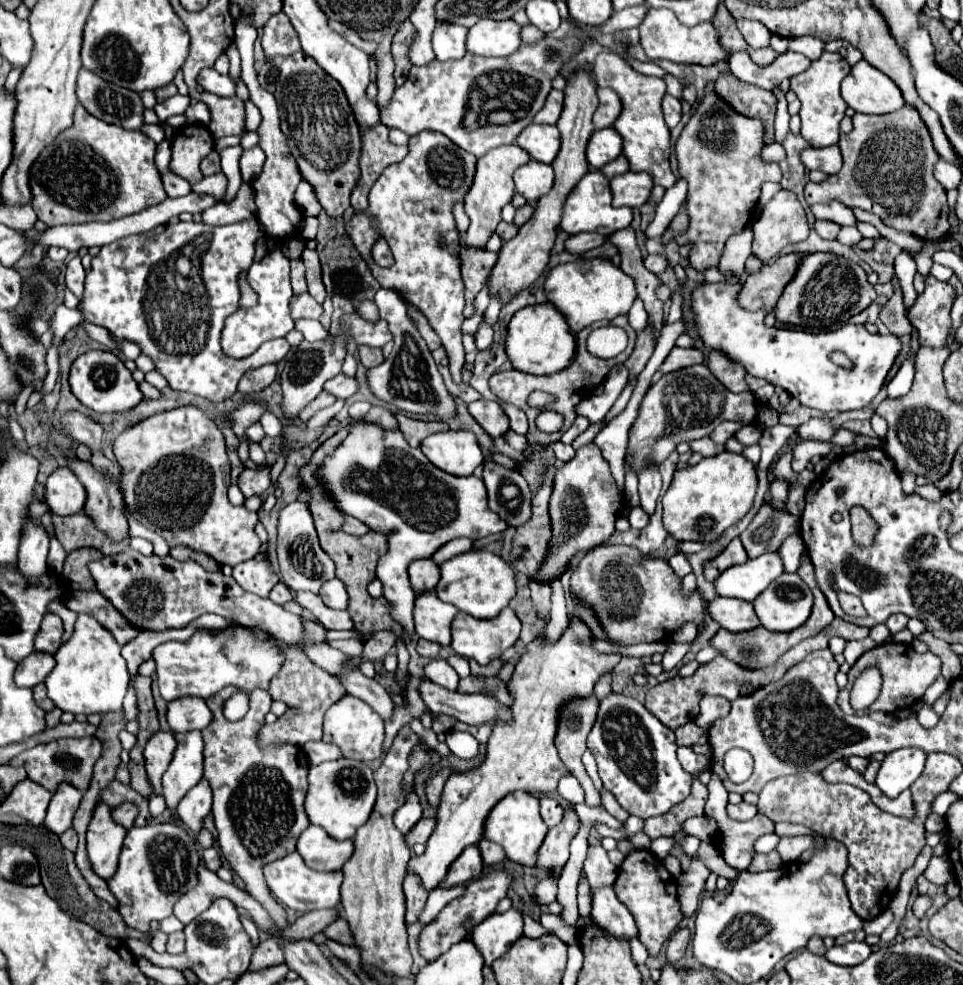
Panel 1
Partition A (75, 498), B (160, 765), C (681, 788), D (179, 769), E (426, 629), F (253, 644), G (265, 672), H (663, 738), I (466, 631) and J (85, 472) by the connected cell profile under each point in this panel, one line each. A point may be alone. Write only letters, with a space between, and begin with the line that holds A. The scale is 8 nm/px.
A
B
C H
D
E
F G
I
J

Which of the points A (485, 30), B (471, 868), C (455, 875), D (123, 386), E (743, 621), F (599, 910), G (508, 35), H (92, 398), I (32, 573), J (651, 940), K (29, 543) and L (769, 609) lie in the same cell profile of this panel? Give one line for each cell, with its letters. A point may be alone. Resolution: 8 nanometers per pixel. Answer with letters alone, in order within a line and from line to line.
A G
B C
D H
E
F
I K
J
L

